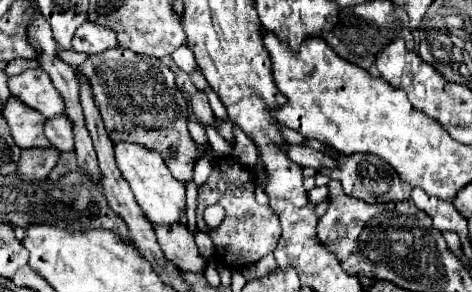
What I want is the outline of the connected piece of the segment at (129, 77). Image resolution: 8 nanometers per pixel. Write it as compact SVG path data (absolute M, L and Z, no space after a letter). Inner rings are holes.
M114 48L88 56L88 60L80 64L80 72L92 82L94 102L100 108L104 126L114 144L144 144L146 148L152 148L164 156L164 164L168 164L168 170L172 176L176 176L176 180L182 184L192 182L198 150L186 128L188 102L176 86L174 72L164 60L140 56L124 48ZM156 122L160 124L156 126Z

